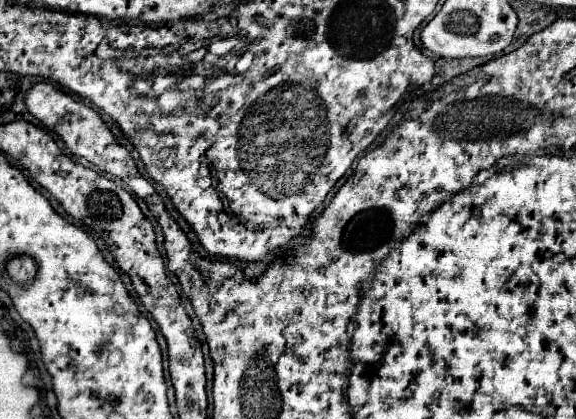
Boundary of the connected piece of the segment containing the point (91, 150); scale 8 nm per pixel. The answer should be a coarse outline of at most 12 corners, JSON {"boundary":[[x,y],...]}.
{"boundary":[[49,83],[25,105],[73,155],[155,195],[135,161],[91,107]]}

